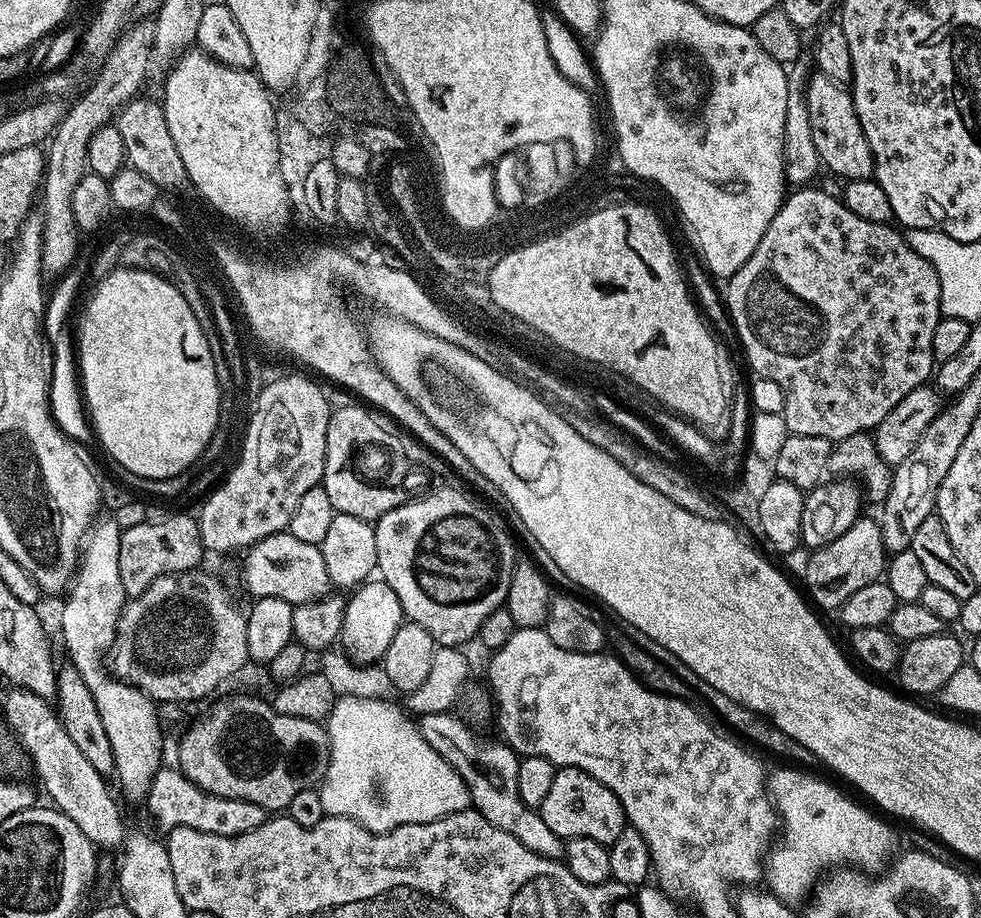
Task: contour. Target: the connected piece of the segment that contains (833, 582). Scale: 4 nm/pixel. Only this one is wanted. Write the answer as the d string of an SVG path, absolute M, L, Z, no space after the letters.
M875 519L856 520L854 526L846 530L846 534L834 538L826 546L815 549L809 556L812 557L804 568L803 587L806 592L808 587L807 595L817 609L839 610L842 602L846 602L846 598L850 598L854 590L862 590L862 586L881 579L886 572L886 549L882 542L880 525Z

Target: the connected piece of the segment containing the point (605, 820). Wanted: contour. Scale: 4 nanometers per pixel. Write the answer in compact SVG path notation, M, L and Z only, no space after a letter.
M561 767L538 811L546 825L550 826L550 830L563 838L594 838L594 842L610 846L614 838L618 838L618 834L622 834L626 827L624 807L620 804L620 799L602 782L598 782L581 768Z

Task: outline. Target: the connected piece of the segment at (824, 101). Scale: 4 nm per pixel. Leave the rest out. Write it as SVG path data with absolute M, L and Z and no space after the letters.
M812 74L804 85L804 97L806 114L810 116L810 138L814 140L814 150L818 152L821 165L825 169L829 168L834 175L841 176L841 181L844 182L864 182L867 176L869 179L873 175L872 155L866 136L862 134L862 124L858 122L858 114L854 110L851 91L845 85L836 84L830 78Z

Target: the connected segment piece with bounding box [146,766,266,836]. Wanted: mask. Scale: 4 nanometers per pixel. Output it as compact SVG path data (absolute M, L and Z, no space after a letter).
M161 767L153 779L148 790L146 805L152 820L161 830L190 826L194 830L202 830L219 836L237 836L246 834L258 826L262 826L266 819L266 809L256 802L222 798L202 790L190 778L186 778L179 767Z

